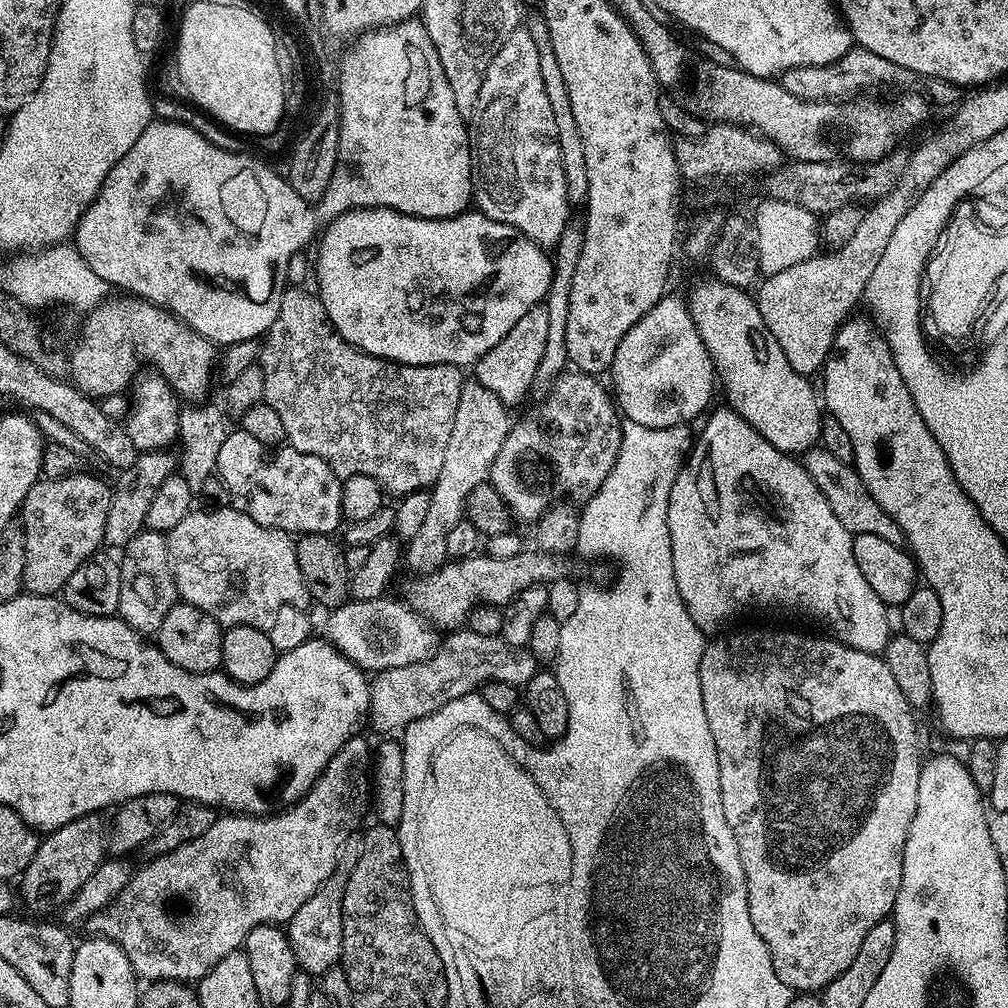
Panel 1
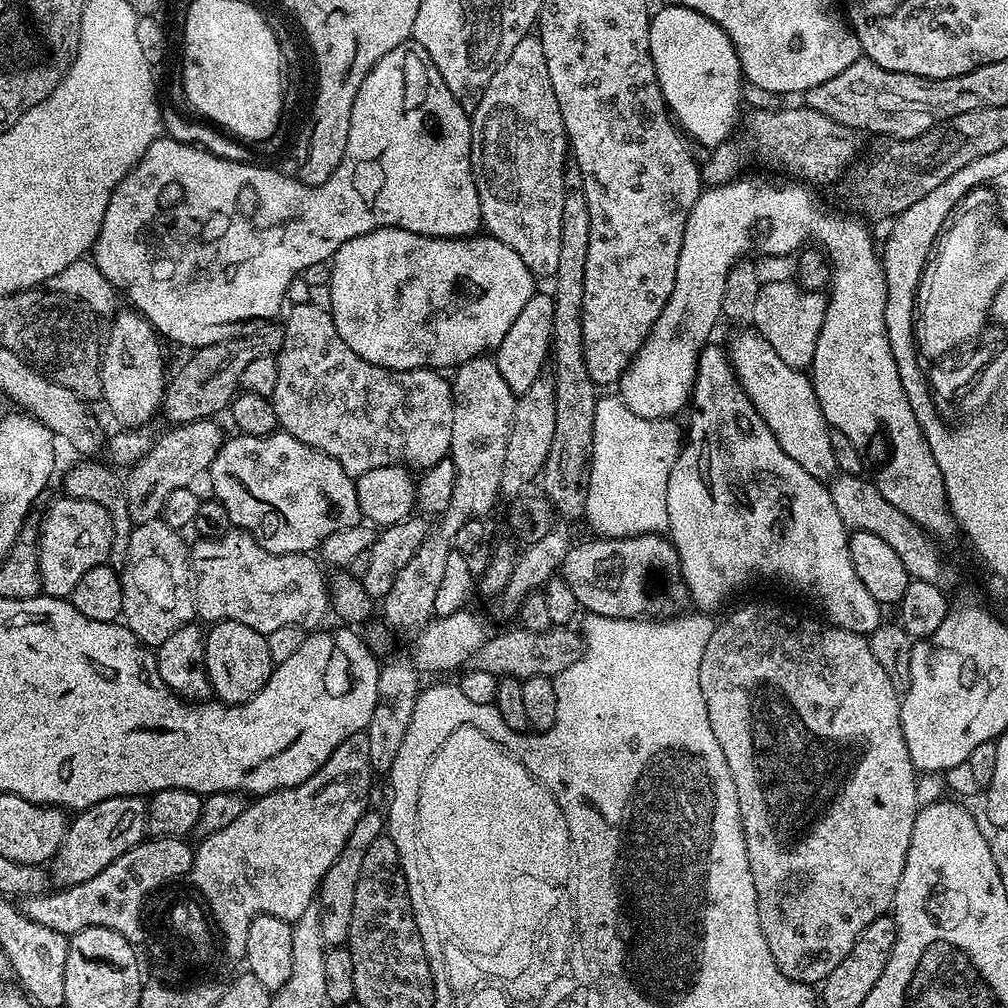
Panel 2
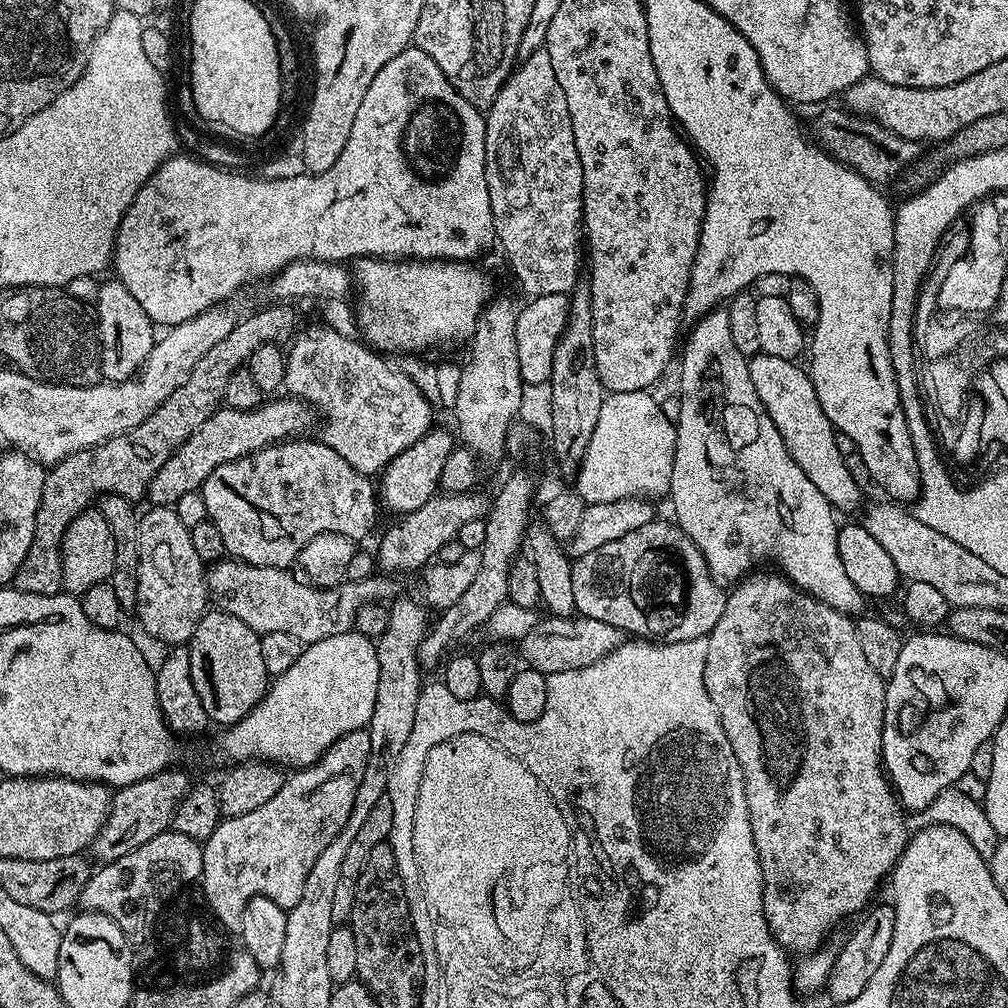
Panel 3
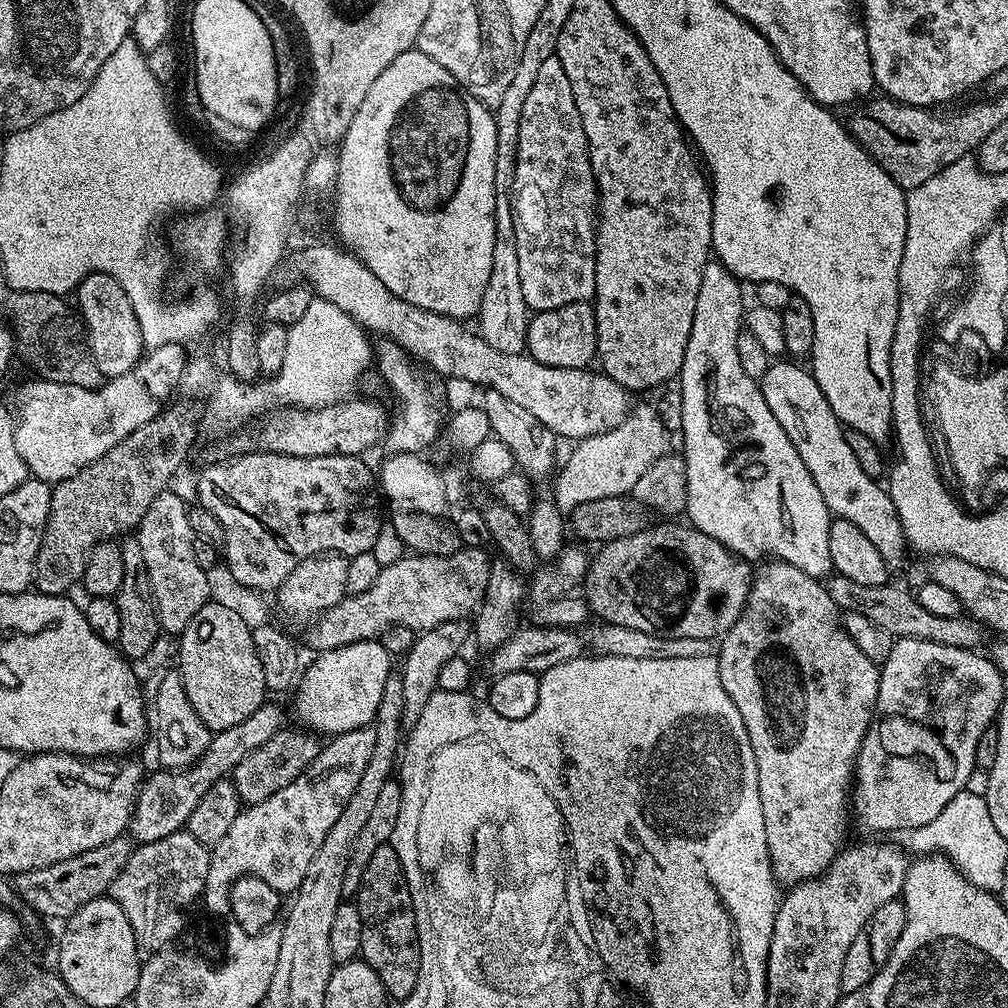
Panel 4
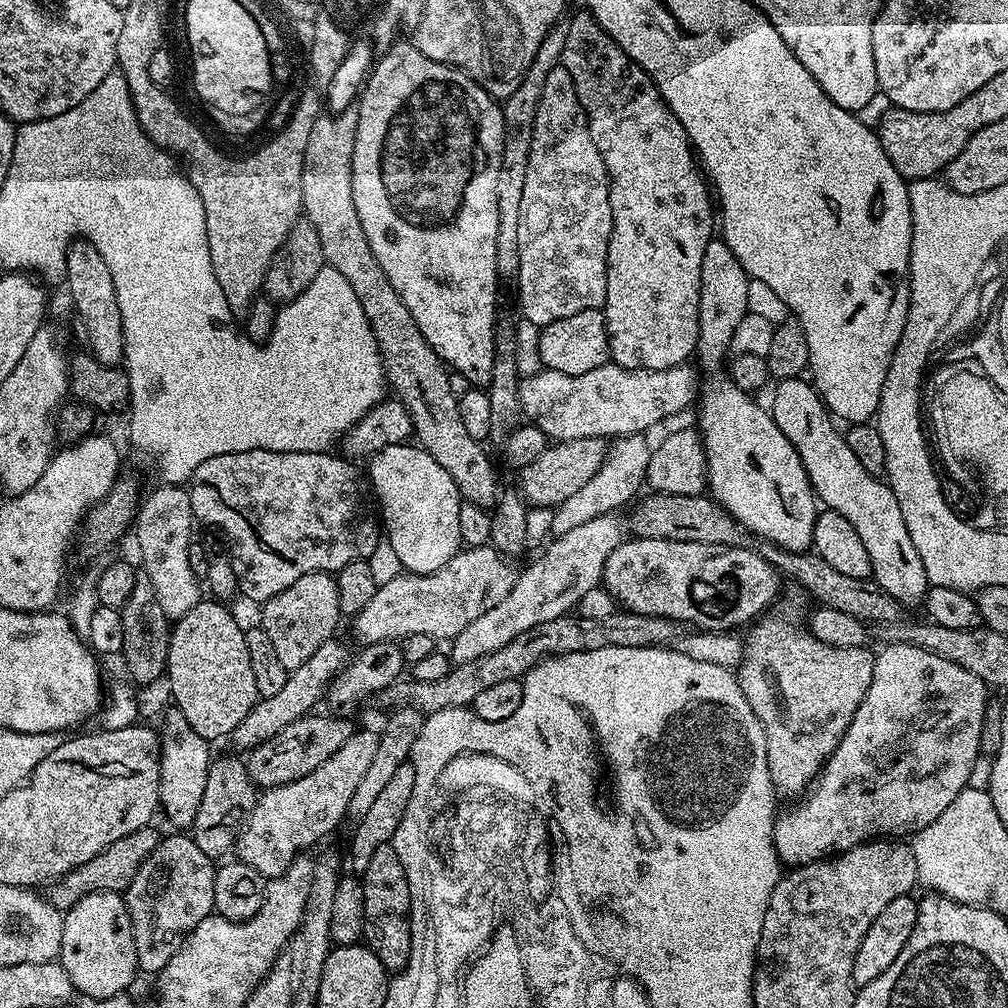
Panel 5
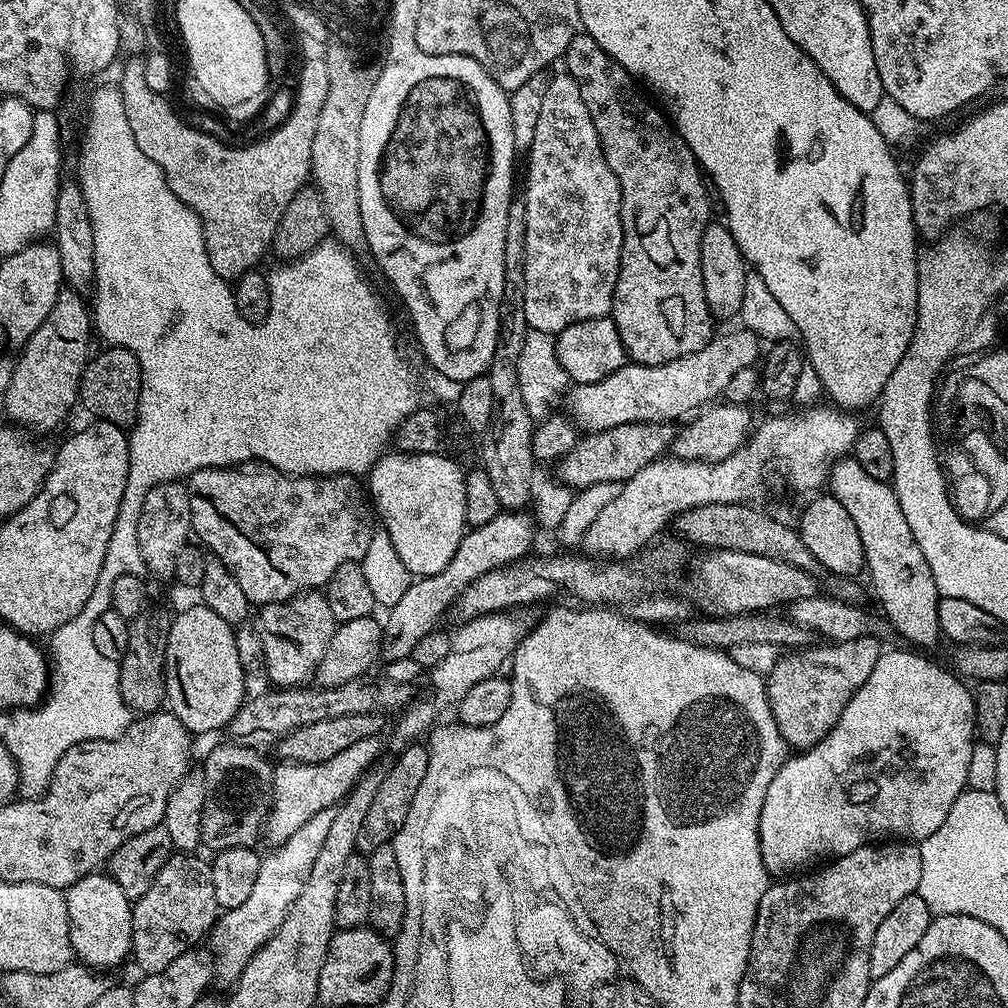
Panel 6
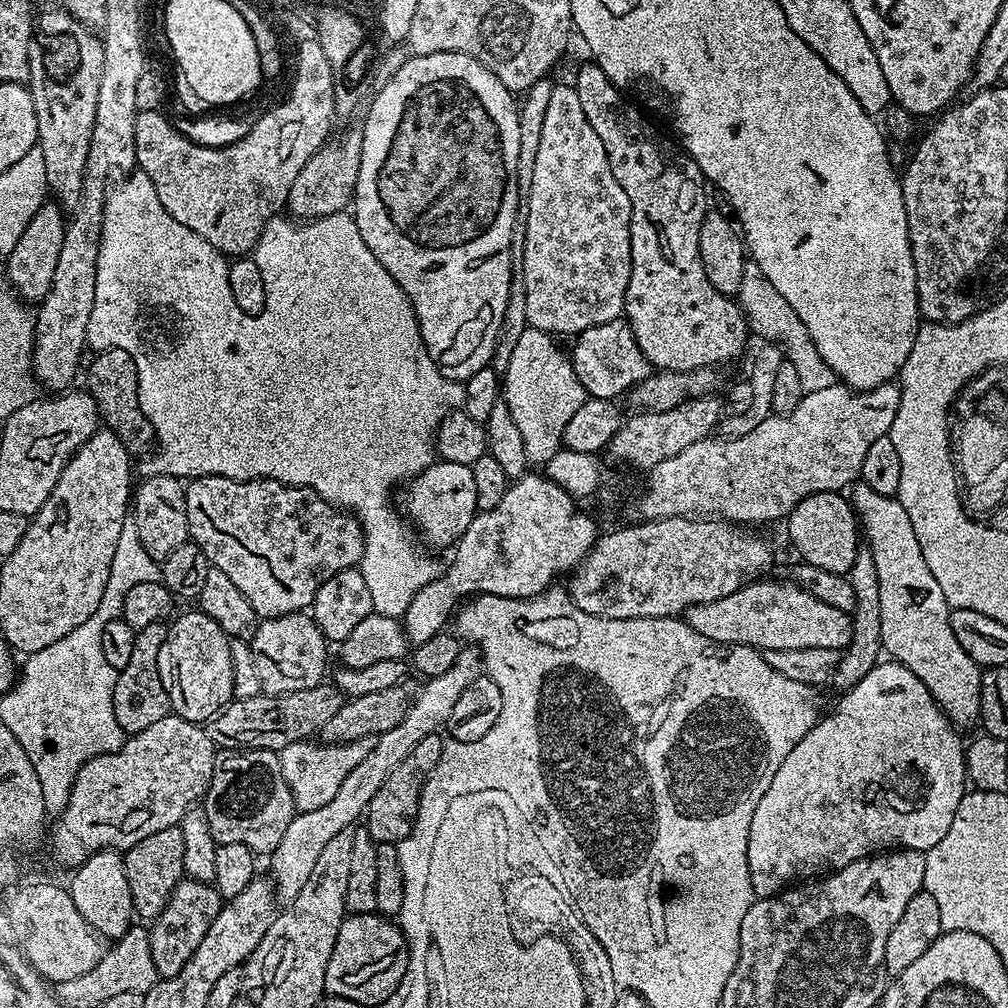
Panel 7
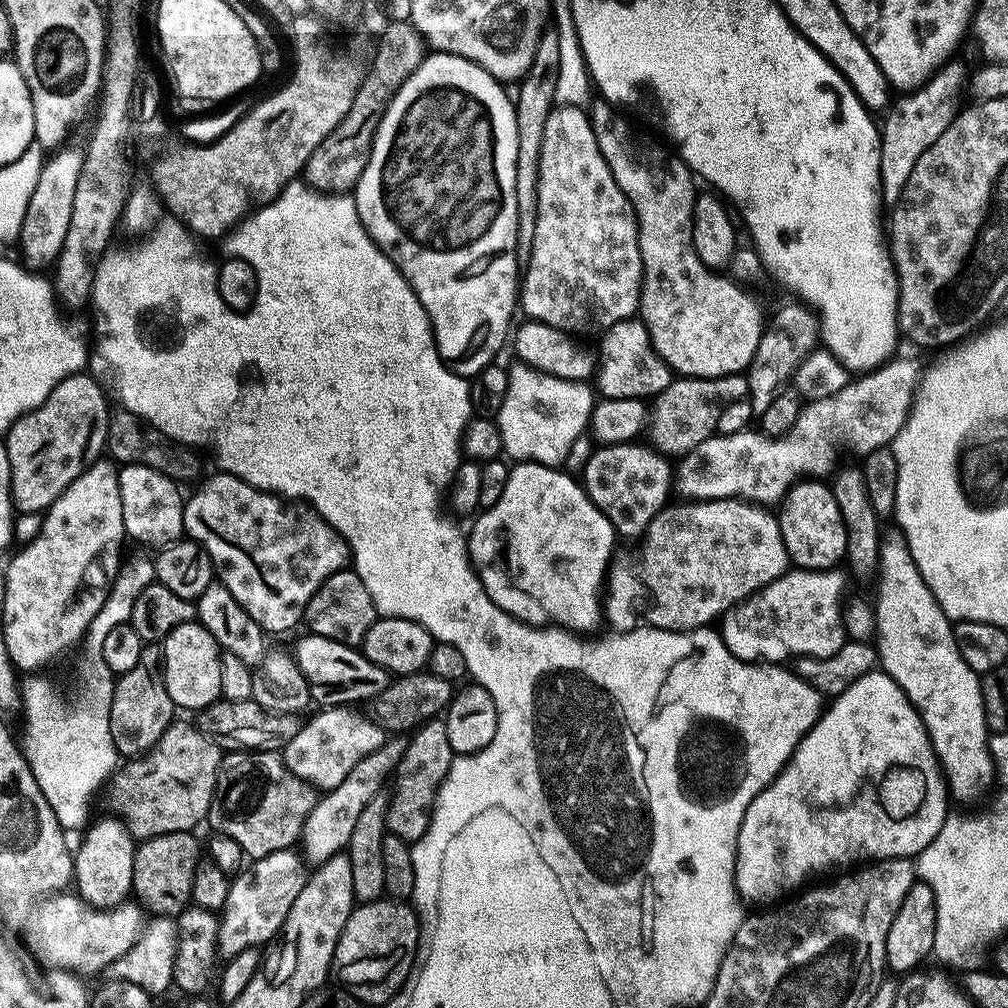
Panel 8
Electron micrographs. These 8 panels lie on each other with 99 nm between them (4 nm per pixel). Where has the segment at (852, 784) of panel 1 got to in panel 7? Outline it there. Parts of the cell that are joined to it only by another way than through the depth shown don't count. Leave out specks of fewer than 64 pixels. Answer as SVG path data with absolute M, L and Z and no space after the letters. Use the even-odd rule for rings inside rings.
M861 548L856 552L854 564L846 573L850 586L853 587L855 606L851 612L852 641L842 652L836 673L831 678L833 685L837 684L840 690L847 690L862 682L866 674L882 660L882 614L881 603L878 595L878 570L875 569L873 554L867 548Z

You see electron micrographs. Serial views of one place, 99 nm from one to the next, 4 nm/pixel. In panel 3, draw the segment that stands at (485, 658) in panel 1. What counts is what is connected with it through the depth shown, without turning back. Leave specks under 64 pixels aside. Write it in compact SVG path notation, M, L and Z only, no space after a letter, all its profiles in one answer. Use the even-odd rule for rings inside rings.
M579 614L548 616L541 619L536 628L519 640L518 656L527 667L549 677L562 670L582 670L586 666L594 666L594 662L613 652L625 640L625 632L614 626L606 626L606 622L598 622L598 618L586 618Z

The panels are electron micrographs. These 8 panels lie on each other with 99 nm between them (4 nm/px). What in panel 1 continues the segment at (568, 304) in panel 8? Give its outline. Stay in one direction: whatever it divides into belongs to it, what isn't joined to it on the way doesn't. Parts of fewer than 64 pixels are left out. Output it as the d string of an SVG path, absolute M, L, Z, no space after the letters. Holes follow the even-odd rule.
M527 27L515 28L510 38L502 42L498 54L494 54L484 75L482 90L478 90L478 106L474 106L474 114L468 124L468 141L472 147L472 198L475 207L491 220L514 226L538 245L555 246L570 219L570 205L566 174L562 174L562 154L558 154L558 130L554 126L546 86L542 86L538 46L534 46L534 38Z

